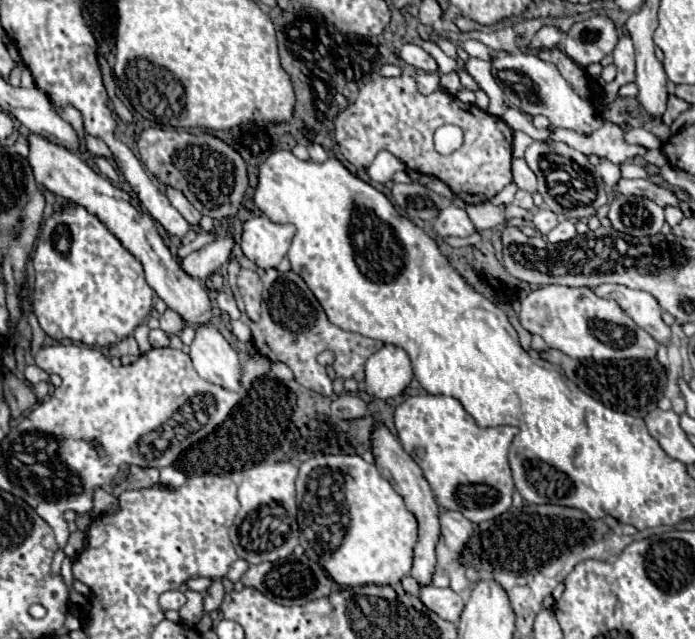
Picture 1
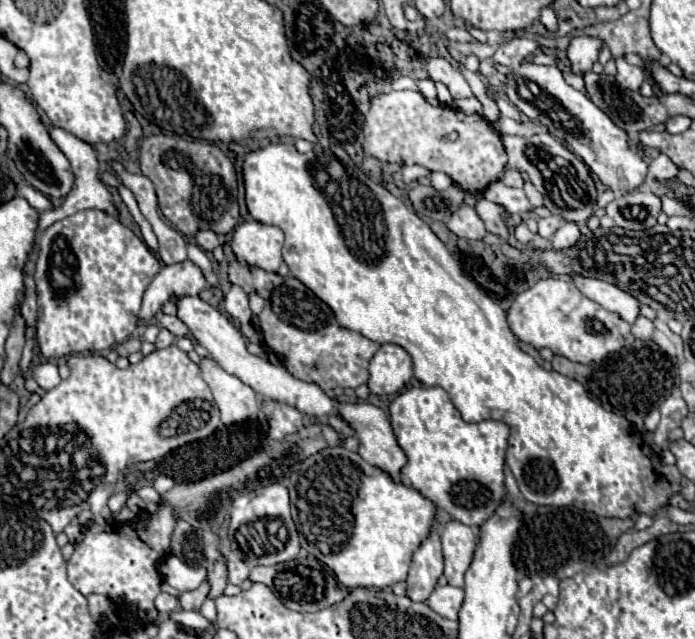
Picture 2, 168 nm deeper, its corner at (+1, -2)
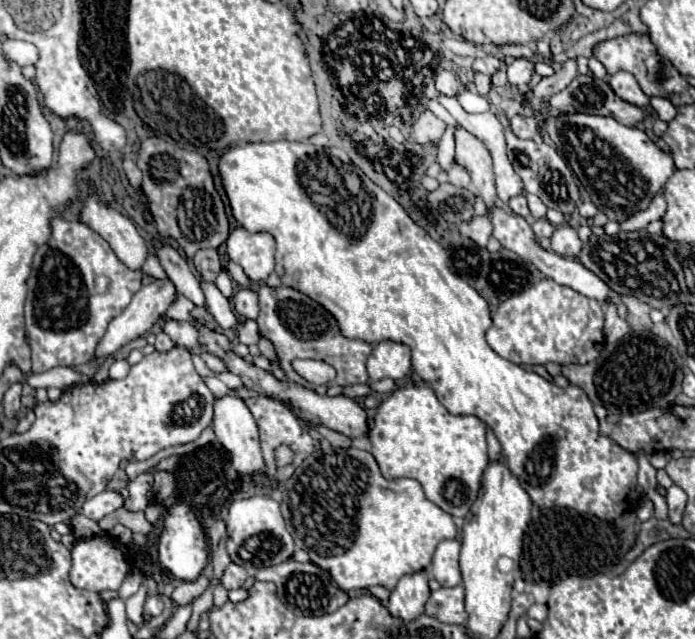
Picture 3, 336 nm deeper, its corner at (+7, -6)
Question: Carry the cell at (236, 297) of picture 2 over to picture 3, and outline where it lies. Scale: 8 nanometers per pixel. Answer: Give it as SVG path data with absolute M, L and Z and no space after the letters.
M239 289L233 295L233 307L239 317L243 319L257 319L259 315L259 301L253 289Z

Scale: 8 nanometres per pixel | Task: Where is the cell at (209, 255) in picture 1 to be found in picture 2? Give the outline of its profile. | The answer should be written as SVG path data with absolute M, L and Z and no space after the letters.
M189 259L185 263L165 265L143 295L139 323L147 323L163 303L173 299L173 295L199 295L205 287L207 279L203 271Z

